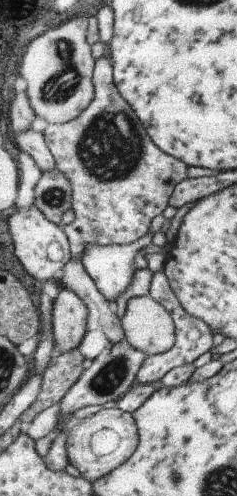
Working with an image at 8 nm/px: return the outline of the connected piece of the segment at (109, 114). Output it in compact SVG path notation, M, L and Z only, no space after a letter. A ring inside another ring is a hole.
M111 58L97 60L94 87L93 105L82 116L64 125L49 124L43 132L57 167L72 184L75 219L62 227L78 262L88 246L133 244L151 233L154 218L168 208L176 184L188 178L189 168L160 150L146 133L117 88Z

